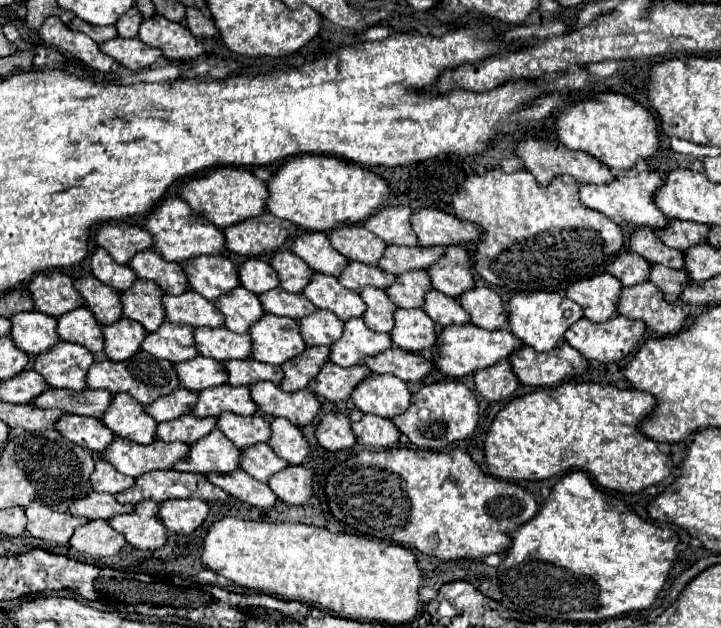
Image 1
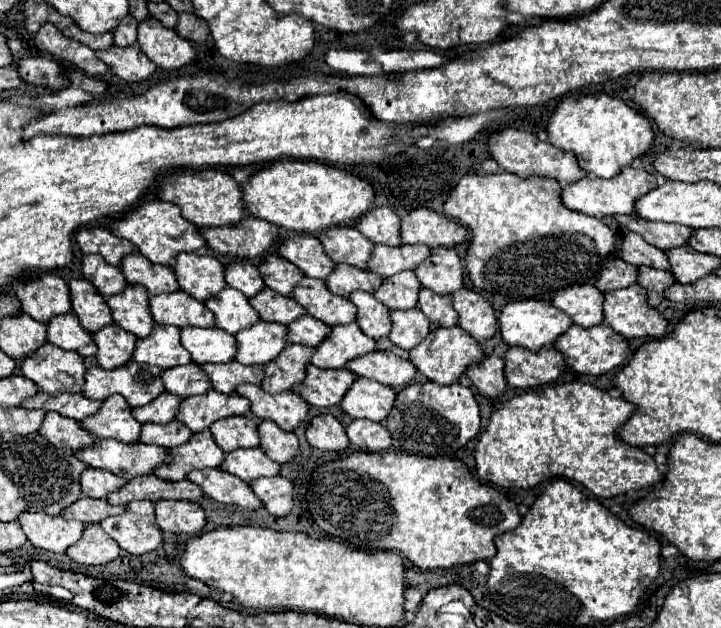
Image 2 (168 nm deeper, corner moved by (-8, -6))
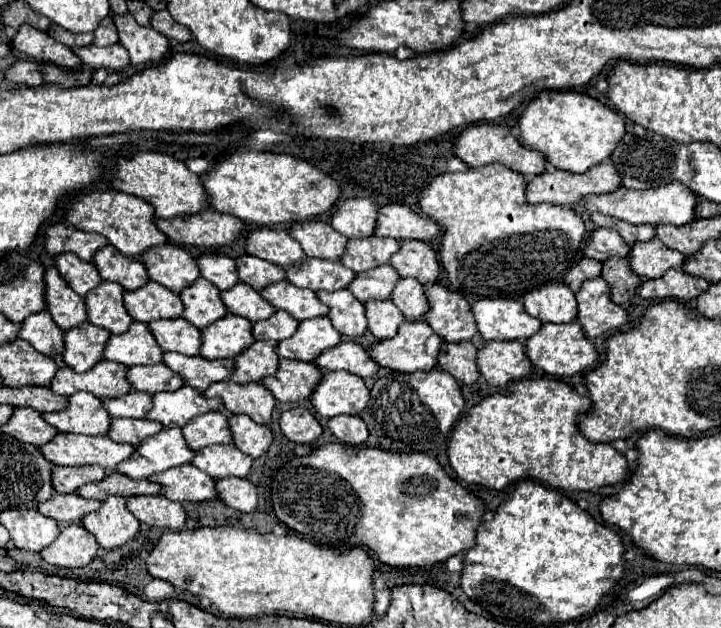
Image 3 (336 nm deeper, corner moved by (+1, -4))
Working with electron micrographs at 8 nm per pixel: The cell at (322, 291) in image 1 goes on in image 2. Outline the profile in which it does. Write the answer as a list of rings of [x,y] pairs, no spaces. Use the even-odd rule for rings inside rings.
[[[303,278],[295,288],[291,298],[301,304],[307,314],[313,318],[333,326],[333,324],[347,324],[347,322],[337,322],[337,320],[355,320],[355,306],[347,302],[343,296],[335,296],[323,286],[323,280],[315,278]]]

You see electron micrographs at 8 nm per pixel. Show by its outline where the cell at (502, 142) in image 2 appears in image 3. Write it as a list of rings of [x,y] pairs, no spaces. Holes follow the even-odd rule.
[[[478,124],[478,126],[466,128],[458,136],[454,152],[456,152],[458,158],[462,158],[472,168],[474,166],[486,166],[486,164],[498,162],[498,164],[504,164],[504,166],[508,166],[508,168],[512,168],[512,170],[528,176],[528,178],[538,176],[538,174],[548,170],[546,156],[542,156],[538,150],[522,146],[520,140],[516,136],[512,136],[506,126],[496,126],[496,124]]]

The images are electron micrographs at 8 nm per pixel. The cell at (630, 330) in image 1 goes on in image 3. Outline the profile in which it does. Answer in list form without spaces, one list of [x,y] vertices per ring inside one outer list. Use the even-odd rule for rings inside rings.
[[[578,322],[570,324],[544,324],[538,334],[534,334],[526,342],[526,354],[532,360],[532,364],[540,370],[544,370],[550,376],[572,376],[576,372],[592,370],[600,364],[600,354],[596,346],[586,338],[582,332],[582,326]]]

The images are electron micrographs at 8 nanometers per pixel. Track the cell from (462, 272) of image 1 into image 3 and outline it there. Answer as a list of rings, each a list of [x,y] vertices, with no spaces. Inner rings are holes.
[[[406,240],[392,256],[390,264],[402,278],[418,278],[420,284],[432,284],[440,276],[440,262],[428,242]]]

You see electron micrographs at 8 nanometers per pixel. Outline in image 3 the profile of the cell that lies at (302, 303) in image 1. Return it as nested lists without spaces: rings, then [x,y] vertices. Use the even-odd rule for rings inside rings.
[[[242,282],[238,286],[234,286],[232,290],[222,292],[222,300],[230,308],[232,314],[244,316],[252,322],[266,320],[276,312],[276,308],[270,302],[262,300],[258,290],[250,288],[248,284],[242,284]]]

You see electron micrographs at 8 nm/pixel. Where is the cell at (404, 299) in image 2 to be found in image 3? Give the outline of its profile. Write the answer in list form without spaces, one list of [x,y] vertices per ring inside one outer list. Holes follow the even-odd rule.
[[[390,264],[372,268],[370,272],[356,274],[356,278],[350,282],[348,290],[362,302],[368,300],[390,300],[394,292],[394,284],[400,280],[398,272]]]

